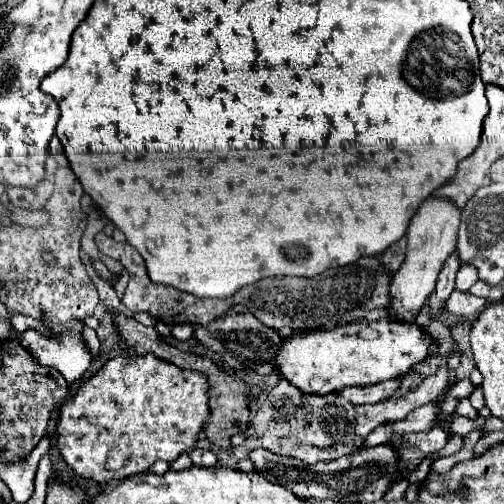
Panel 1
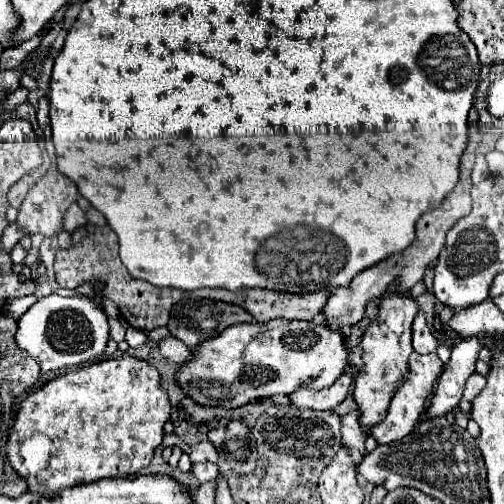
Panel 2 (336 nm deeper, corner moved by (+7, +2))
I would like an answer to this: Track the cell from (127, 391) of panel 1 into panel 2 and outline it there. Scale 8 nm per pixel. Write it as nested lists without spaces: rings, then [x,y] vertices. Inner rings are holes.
[[[129,354],[101,360],[91,366],[61,374],[43,384],[39,390],[27,394],[27,398],[19,404],[15,424],[11,426],[7,438],[7,460],[27,482],[29,492],[39,494],[57,492],[75,484],[89,484],[101,478],[133,476],[141,468],[149,466],[155,448],[163,440],[163,424],[169,420],[169,414],[171,404],[159,386],[157,368]]]

